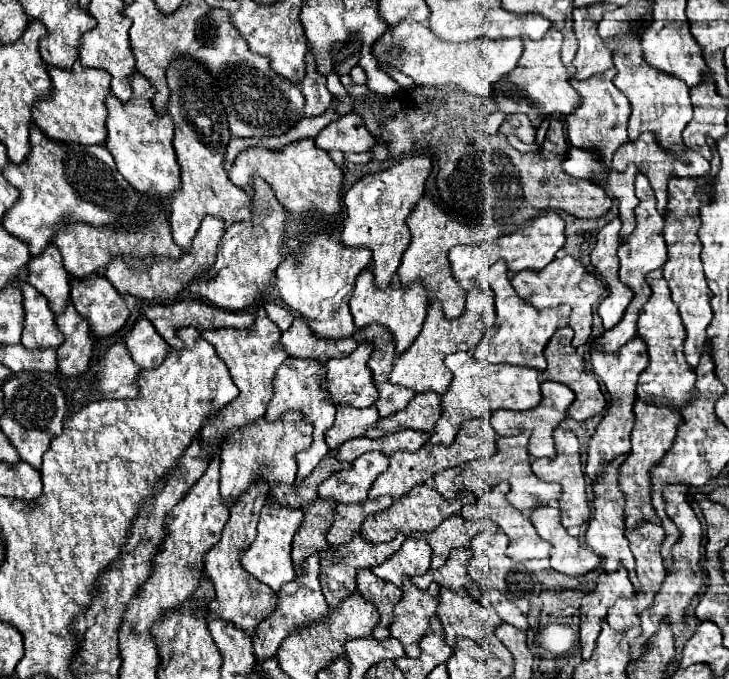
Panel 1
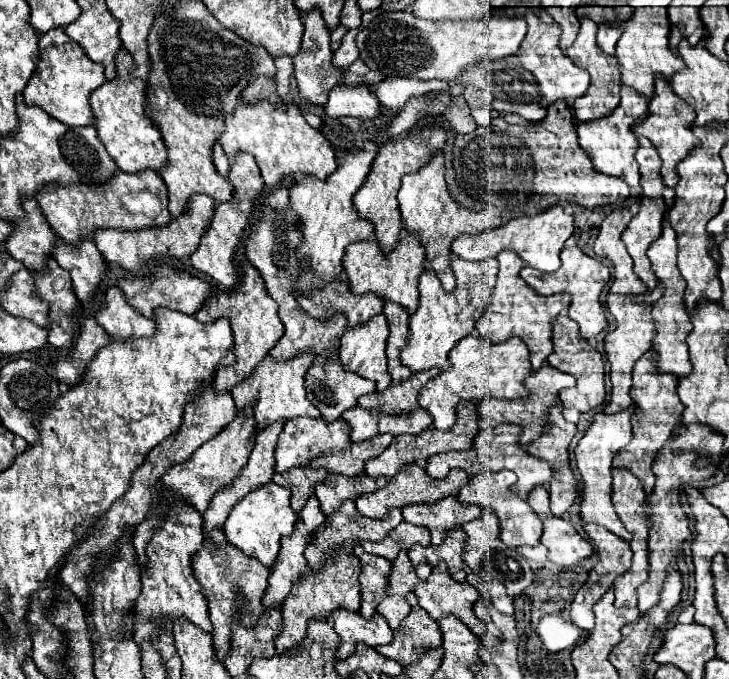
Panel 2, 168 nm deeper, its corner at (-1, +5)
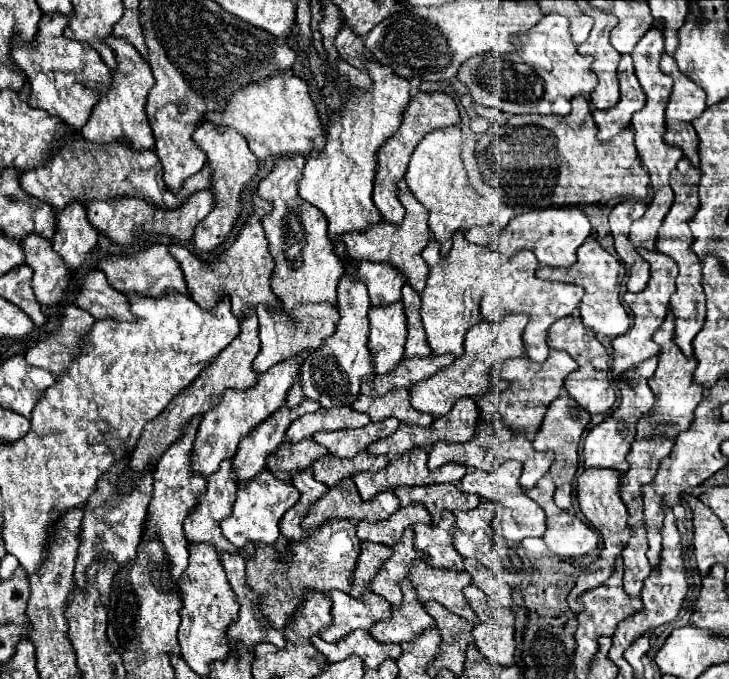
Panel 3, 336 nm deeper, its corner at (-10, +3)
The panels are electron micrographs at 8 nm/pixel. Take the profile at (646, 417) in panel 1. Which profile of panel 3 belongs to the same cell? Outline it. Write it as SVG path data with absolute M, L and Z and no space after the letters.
M670 310L666 314L662 328L658 328L658 332L654 332L652 338L662 348L658 368L648 382L656 396L656 402L654 402L654 408L650 410L650 414L646 414L638 420L638 436L636 438L652 438L652 436L666 434L668 438L674 440L682 430L686 430L692 424L694 408L700 404L700 400L704 396L702 386L694 380L694 370L696 370L698 362L694 356L692 358L682 356L682 350L674 344L674 316L670 316Z

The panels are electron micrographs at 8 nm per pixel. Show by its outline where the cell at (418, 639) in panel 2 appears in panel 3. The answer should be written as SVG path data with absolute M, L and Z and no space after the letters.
M408 578L400 580L400 588L404 594L402 604L398 608L392 608L390 620L384 620L382 624L374 624L374 628L370 628L370 634L378 642L394 642L394 644L408 642L414 640L426 628L434 626L434 620L426 614L426 610L418 602Z

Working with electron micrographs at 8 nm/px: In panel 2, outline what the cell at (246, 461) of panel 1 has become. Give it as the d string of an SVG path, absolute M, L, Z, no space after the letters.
M301 354L289 362L275 362L271 356L267 356L261 366L251 374L249 380L241 382L235 386L231 392L233 402L237 412L243 412L245 408L251 408L251 414L255 418L255 436L265 430L265 426L271 426L273 422L287 422L297 416L309 416L309 418L319 418L317 408L307 400L307 390L305 390L305 374L313 362L311 354Z

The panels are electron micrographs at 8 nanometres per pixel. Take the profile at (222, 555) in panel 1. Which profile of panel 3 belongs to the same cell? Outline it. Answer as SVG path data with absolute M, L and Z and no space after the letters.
M310 398L302 400L298 408L278 408L278 412L270 416L270 420L264 420L262 424L258 424L258 428L254 428L254 432L250 432L250 436L244 436L234 456L236 480L250 480L260 474L266 466L268 454L280 448L290 422L308 412L316 412L318 408L320 406Z

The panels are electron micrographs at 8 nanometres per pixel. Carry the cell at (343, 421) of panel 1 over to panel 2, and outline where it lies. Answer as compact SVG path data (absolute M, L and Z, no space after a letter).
M335 358L333 362L327 362L327 364L321 364L321 362L315 360L311 364L307 376L305 376L305 388L307 388L309 402L313 402L313 406L321 412L321 418L325 422L335 422L337 418L341 418L341 414L345 410L351 410L353 406L357 406L357 398L359 396L373 394L375 392L375 382L373 380L365 380L365 378L357 376L355 372L343 370L339 360Z

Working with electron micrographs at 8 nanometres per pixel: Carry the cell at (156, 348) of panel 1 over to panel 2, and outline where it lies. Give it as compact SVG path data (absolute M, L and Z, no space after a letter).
M109 288L105 302L105 308L95 314L95 320L105 328L105 332L111 334L111 340L127 342L137 338L149 338L157 332L153 320L133 310L133 306L127 306L125 296L119 288Z

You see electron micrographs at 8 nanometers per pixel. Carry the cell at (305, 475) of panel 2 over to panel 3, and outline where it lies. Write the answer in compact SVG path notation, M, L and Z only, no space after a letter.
M284 440L282 448L270 454L266 460L268 460L268 470L272 470L276 478L288 480L290 470L310 468L312 460L324 454L326 454L326 448L322 448L314 440L300 440L298 444L288 444L288 440Z

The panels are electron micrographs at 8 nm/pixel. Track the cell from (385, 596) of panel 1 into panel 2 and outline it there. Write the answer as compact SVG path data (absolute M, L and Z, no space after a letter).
M361 546L353 548L353 554L361 562L361 616L373 618L377 614L377 602L385 598L385 586L389 584L393 564L385 558L367 554Z

